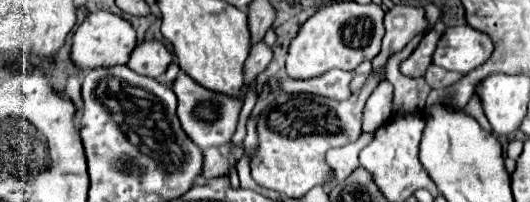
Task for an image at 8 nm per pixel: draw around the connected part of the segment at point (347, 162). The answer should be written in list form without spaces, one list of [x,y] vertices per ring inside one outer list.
[[[365,132],[365,134],[361,134],[361,138],[357,142],[341,146],[341,148],[333,148],[327,152],[329,166],[335,172],[333,184],[345,180],[345,176],[349,176],[359,166],[359,152],[373,140],[373,136],[375,136],[373,132]]]

